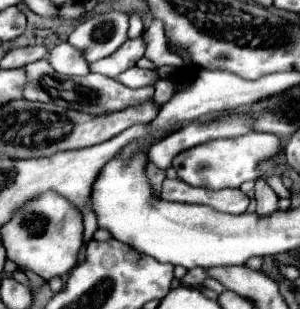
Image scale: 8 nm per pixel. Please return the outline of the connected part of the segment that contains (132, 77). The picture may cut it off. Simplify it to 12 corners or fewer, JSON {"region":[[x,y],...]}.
{"region":[[128,68],[116,80],[130,88],[152,86],[160,80],[154,70]]}

